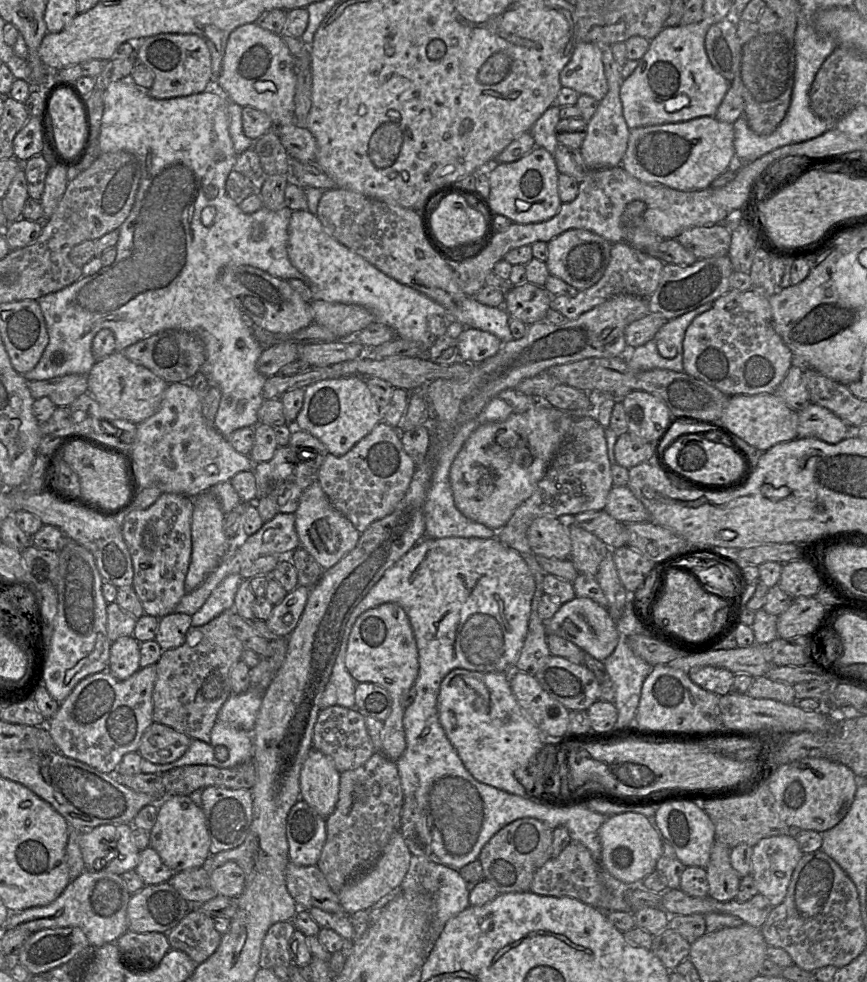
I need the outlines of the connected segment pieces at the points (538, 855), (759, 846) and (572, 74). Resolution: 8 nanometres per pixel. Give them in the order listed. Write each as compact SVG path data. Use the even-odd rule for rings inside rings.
M532 817L517 819L500 829L482 848L478 860L481 862L484 879L499 893L530 891L536 871L552 857L553 828Z
M778 835L761 839L753 846L751 856L751 875L758 893L765 896L771 905L777 906L784 900L794 869L803 856L793 835Z
M578 42L570 61L560 73L560 83L563 87L574 89L579 95L592 96L601 101L608 92L608 82L604 74L602 47L596 43Z

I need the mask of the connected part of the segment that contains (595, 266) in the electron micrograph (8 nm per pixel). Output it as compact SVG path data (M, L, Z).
M570 229L550 240L546 265L550 275L582 291L595 285L603 276L610 260L611 242L583 229Z

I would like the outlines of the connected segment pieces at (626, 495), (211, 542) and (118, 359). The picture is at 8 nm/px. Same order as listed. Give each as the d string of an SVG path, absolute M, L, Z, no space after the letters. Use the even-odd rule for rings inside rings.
M627 486L612 487L604 510L622 523L650 521L649 512Z
M209 491L193 498L194 508L191 523L192 554L185 579L185 592L191 592L201 585L207 576L221 563L223 558L230 558L237 549L240 539L230 539L224 532L224 518L219 501Z
M122 352L97 360L87 375L88 392L106 411L115 417L139 424L155 414L168 383L148 368L128 359Z

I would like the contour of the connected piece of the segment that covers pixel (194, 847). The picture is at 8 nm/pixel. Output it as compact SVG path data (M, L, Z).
M168 795L159 804L156 822L149 833L149 847L158 853L162 862L174 873L202 867L210 854L210 837L203 809L197 806L189 796Z

